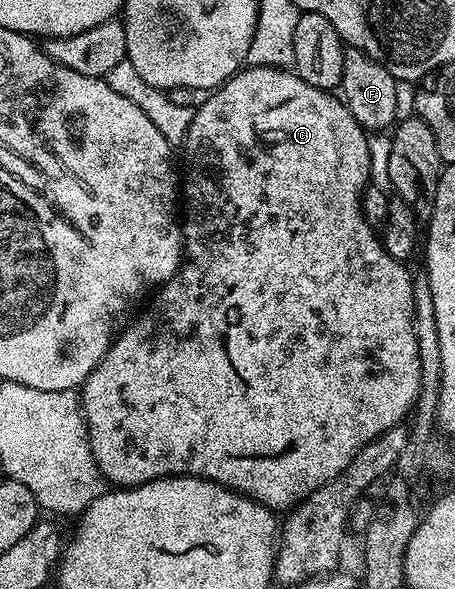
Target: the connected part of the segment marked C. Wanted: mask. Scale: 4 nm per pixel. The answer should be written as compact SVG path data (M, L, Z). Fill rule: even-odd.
M246 66L244 69L231 76L228 81L220 84L201 104L196 104L193 119L189 122L189 128L185 134L183 152L185 151L185 175L183 171L183 222L181 223L181 237L183 240L183 258L177 272L156 288L153 300L145 307L145 312L134 318L114 338L112 345L107 349L105 356L95 365L93 372L88 375L79 388L79 402L81 413L85 416L85 428L89 430L89 448L95 457L97 467L110 484L118 488L138 487L144 483L150 483L153 479L166 479L168 475L194 475L196 479L209 479L224 487L230 487L256 503L262 503L264 507L272 507L274 512L281 513L286 509L292 509L315 493L323 485L327 485L332 479L339 478L353 463L355 453L363 449L375 437L387 433L387 429L398 426L401 419L410 414L413 404L416 401L420 389L420 365L419 346L416 345L415 329L413 328L413 281L414 276L404 262L399 259L392 259L385 252L381 244L378 232L368 223L361 212L361 192L365 190L370 182L369 174L369 135L365 128L351 117L347 105L334 92L315 89L315 85L307 85L289 69L278 69L276 67L255 67Z

